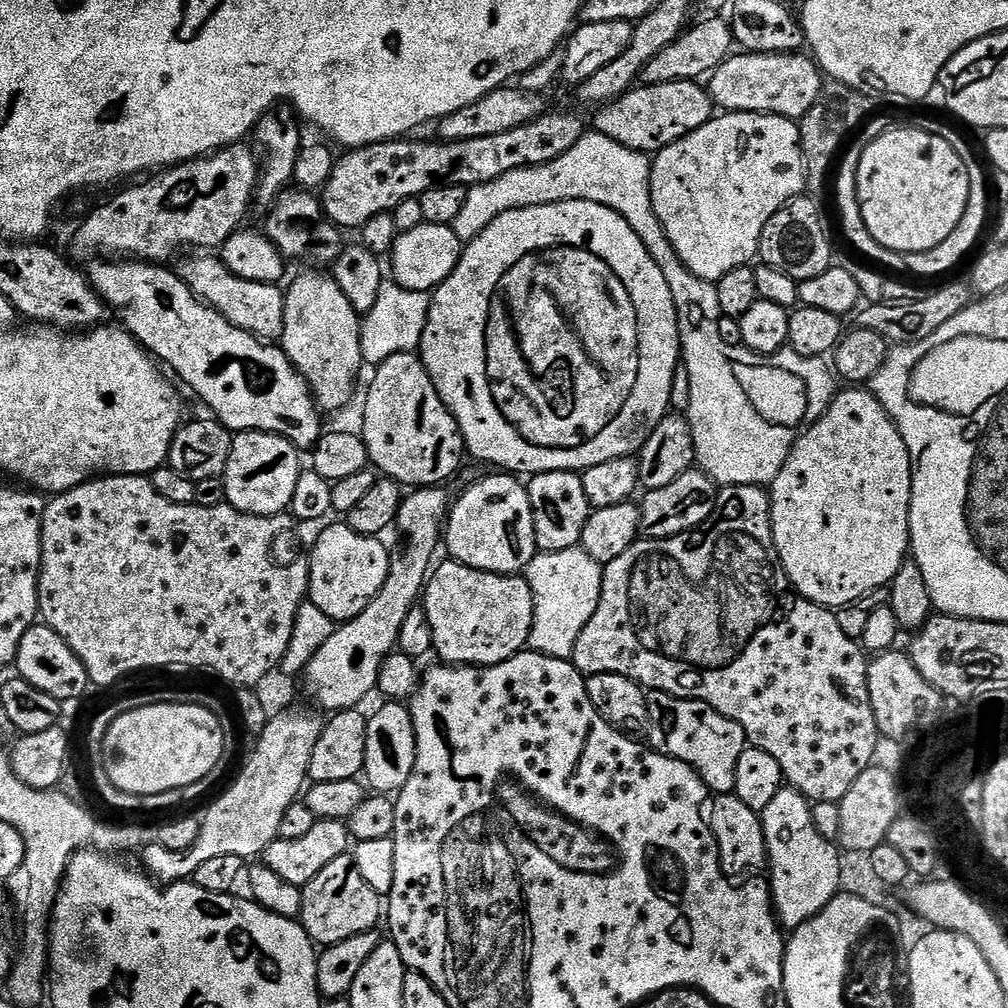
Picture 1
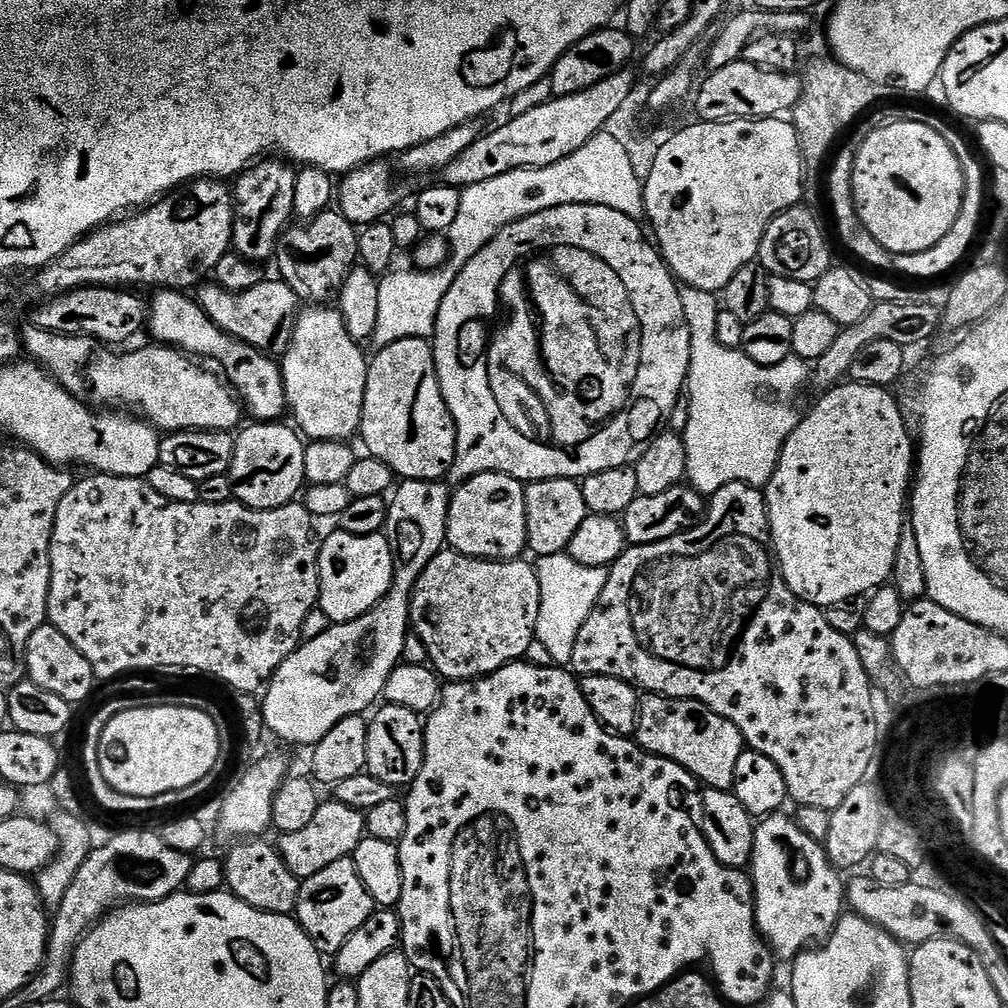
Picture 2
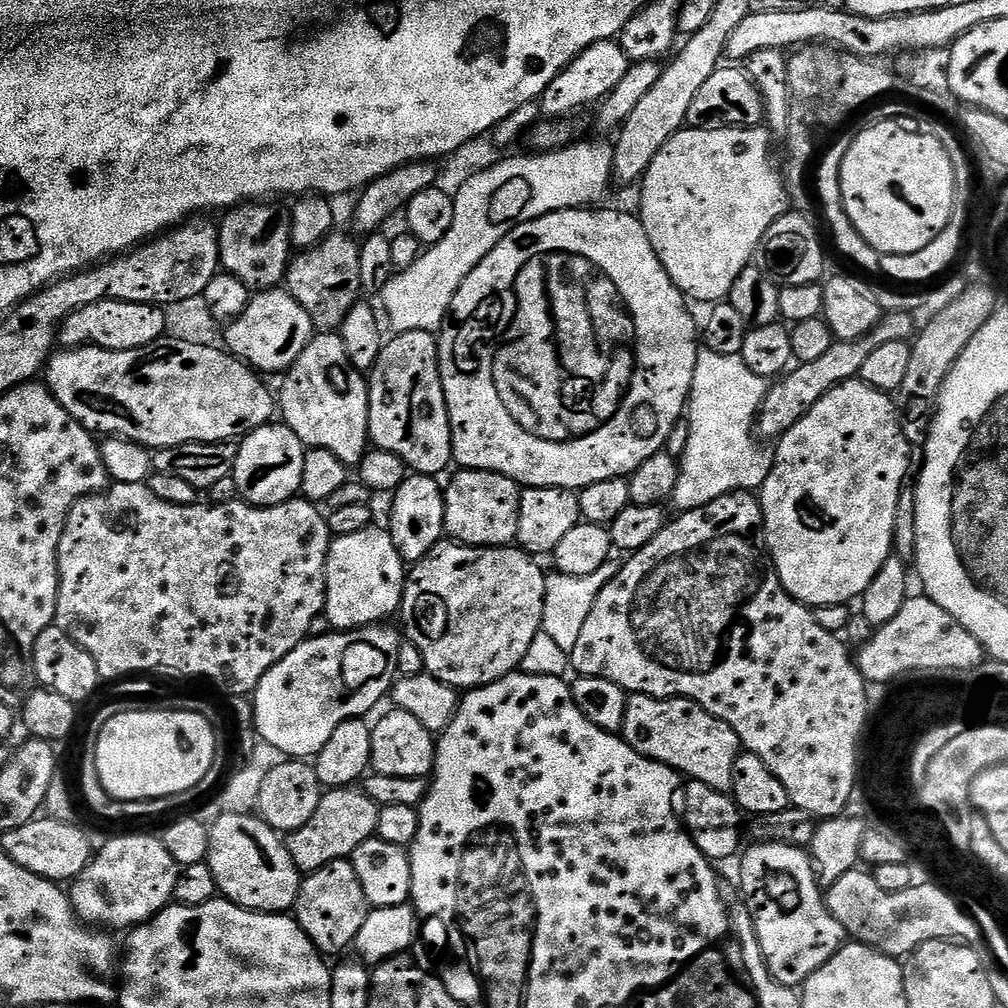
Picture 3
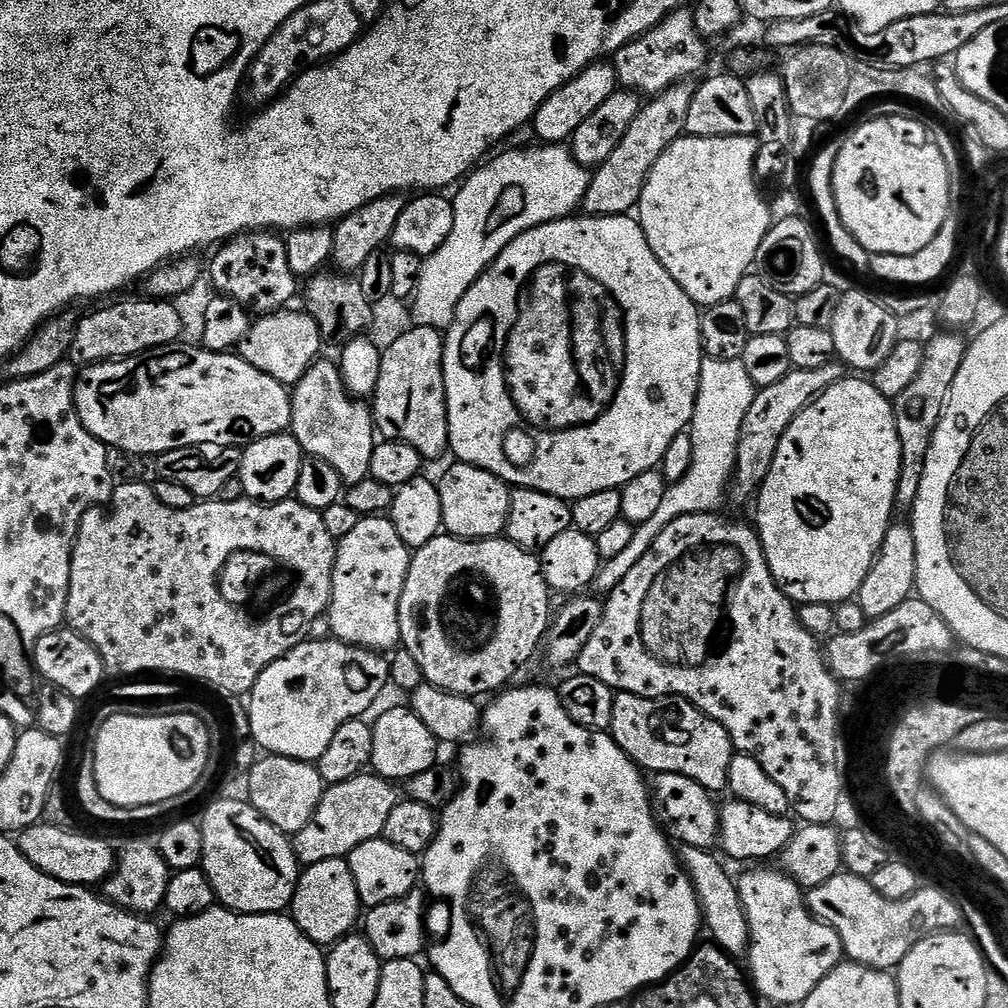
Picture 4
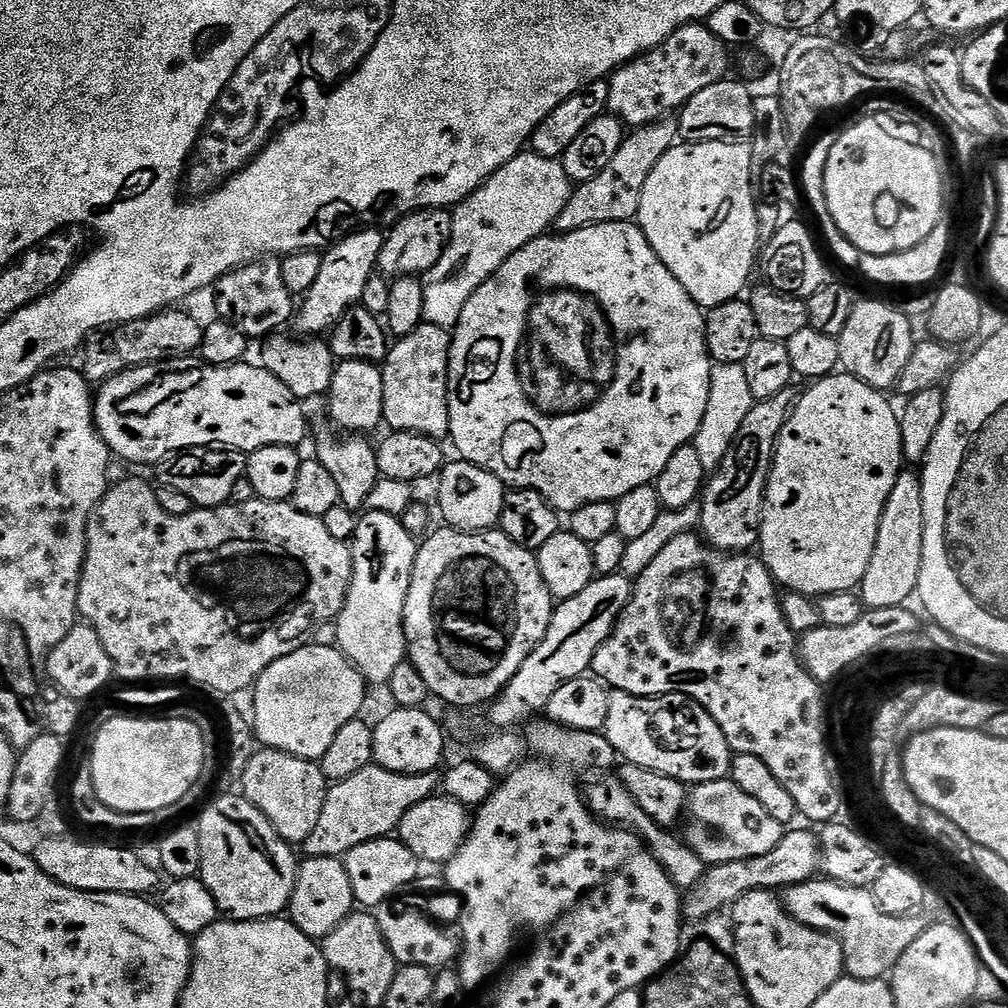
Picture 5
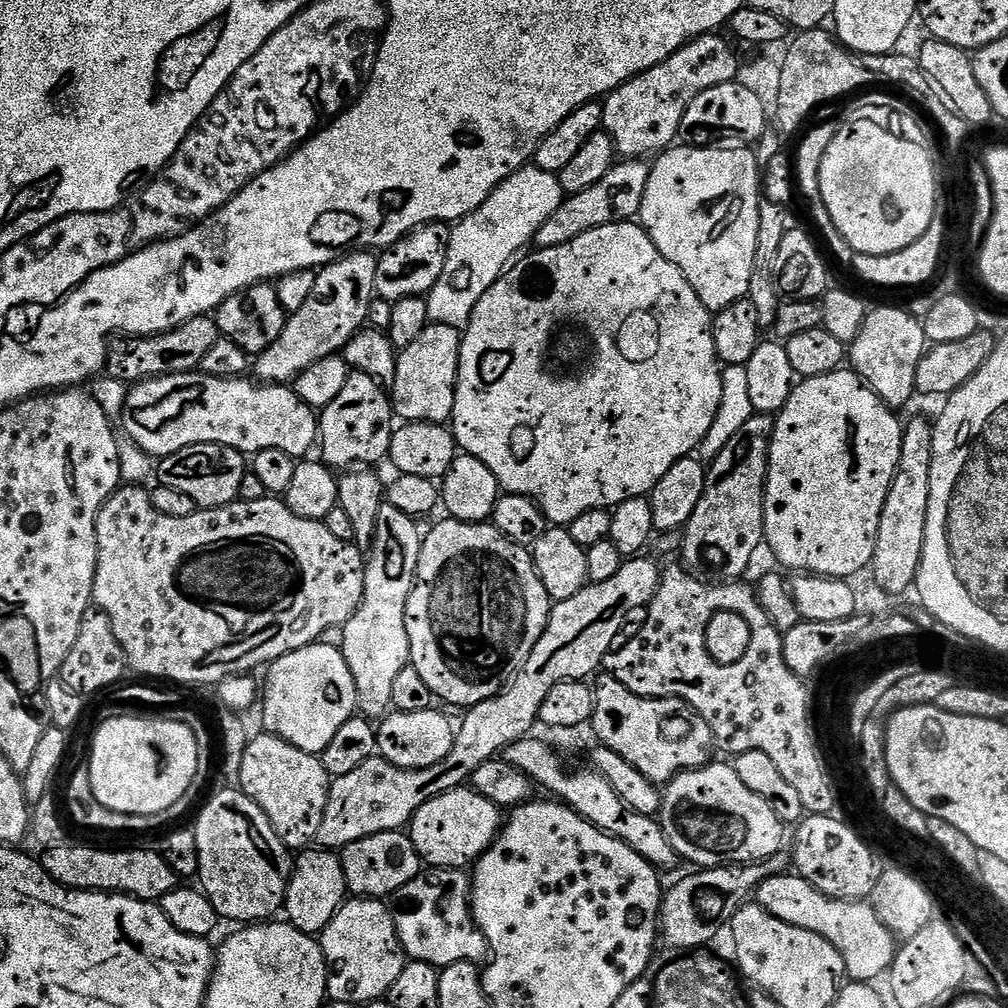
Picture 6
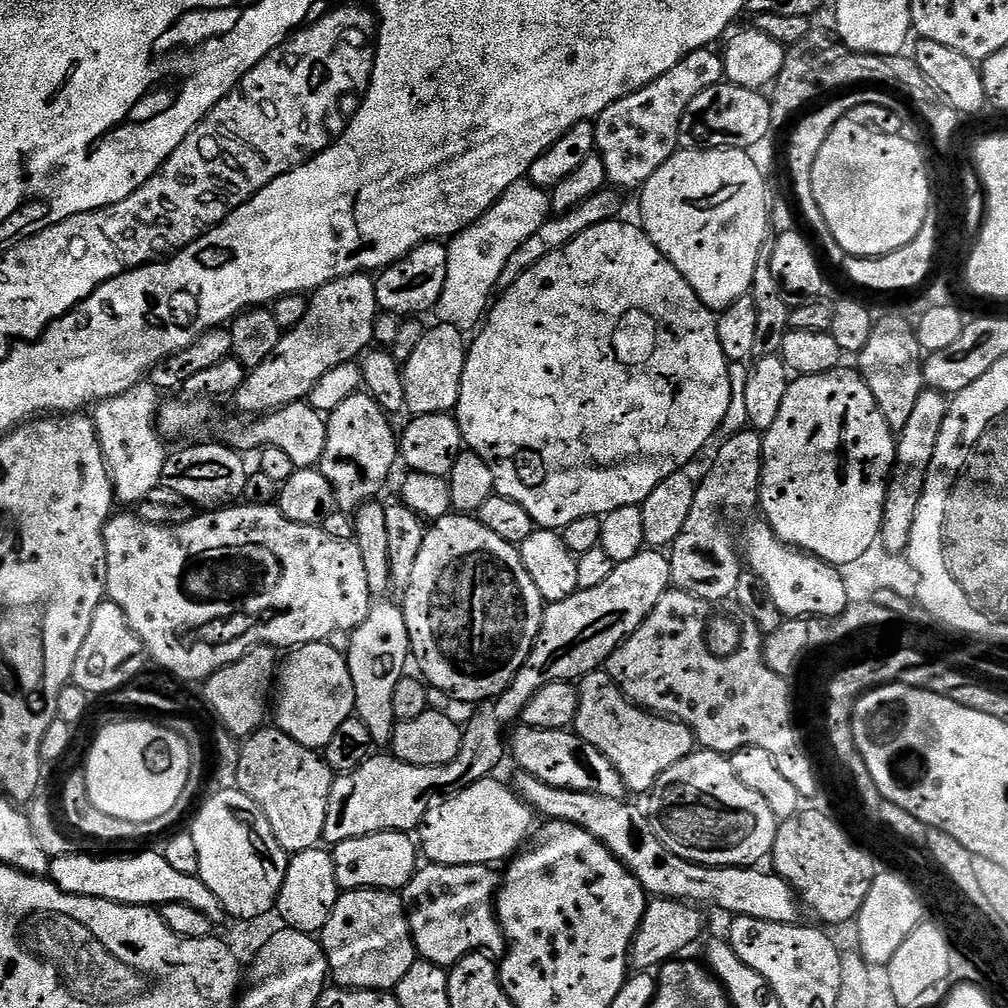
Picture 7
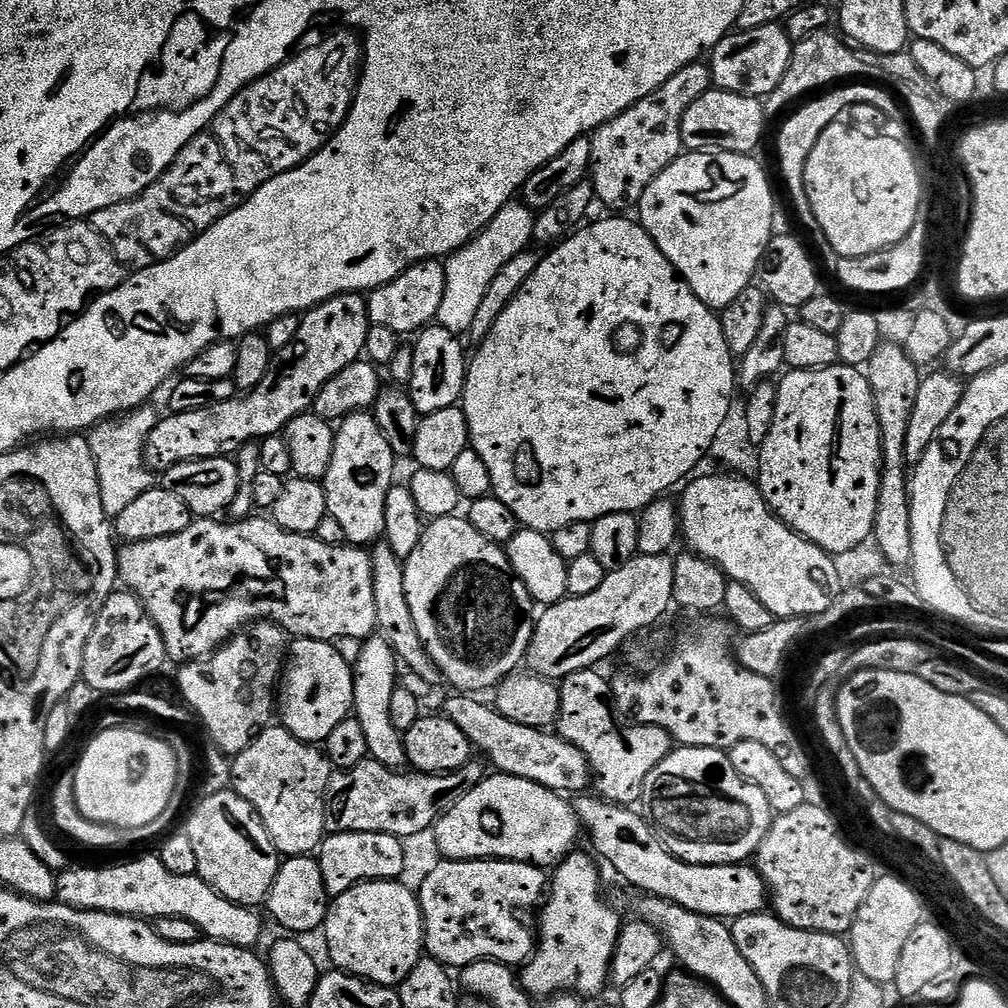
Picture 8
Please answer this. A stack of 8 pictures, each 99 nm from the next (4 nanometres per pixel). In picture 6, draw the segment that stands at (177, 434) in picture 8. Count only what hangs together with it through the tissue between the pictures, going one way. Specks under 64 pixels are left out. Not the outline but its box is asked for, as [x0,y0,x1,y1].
[254,250,377,385]

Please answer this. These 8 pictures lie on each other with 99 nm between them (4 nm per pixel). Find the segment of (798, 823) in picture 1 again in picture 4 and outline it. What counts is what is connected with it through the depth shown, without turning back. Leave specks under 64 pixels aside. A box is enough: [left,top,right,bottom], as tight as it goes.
[738,866,845,1006]

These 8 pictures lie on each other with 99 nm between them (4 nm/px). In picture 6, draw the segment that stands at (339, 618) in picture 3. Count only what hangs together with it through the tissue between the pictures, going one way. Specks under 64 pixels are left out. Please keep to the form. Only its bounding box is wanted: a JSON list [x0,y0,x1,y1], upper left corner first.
[342,503,422,718]

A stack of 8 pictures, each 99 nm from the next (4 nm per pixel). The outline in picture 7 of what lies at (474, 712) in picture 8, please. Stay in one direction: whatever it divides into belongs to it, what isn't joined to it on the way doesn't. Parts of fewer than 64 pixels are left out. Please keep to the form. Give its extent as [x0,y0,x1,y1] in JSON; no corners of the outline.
[510,727,629,800]

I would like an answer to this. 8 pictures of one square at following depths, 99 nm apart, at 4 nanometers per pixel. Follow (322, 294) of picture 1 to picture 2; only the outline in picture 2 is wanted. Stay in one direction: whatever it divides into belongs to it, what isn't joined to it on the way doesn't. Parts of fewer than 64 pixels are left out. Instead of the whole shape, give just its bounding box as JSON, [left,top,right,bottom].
[282,306,369,441]

